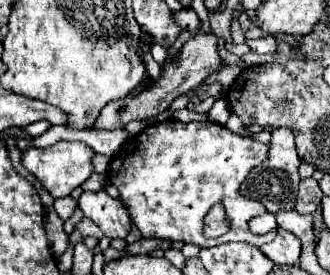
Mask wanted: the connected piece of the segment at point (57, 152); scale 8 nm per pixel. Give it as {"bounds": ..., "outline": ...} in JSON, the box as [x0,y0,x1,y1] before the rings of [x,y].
{"bounds":[22,141,94,199],"outline":[[[58,141],[50,147],[28,147],[22,151],[22,165],[40,181],[42,189],[48,191],[54,199],[68,197],[76,187],[80,187],[92,175],[92,157],[94,151],[84,143],[68,143]]]}

